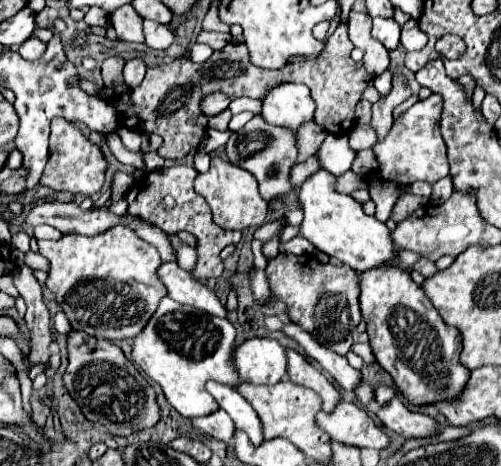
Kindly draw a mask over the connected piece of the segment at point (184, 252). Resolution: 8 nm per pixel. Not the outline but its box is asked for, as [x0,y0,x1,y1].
[168,234,196,272]

